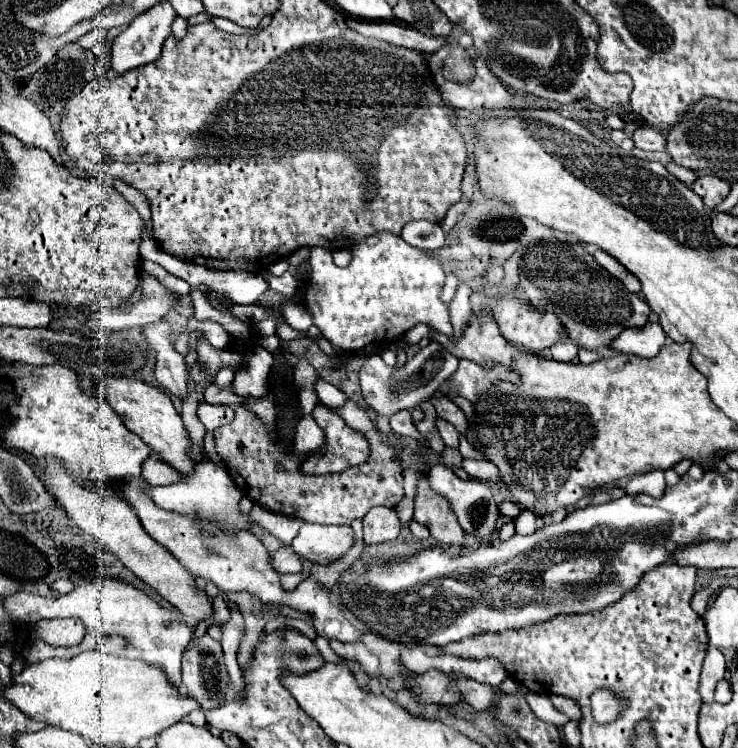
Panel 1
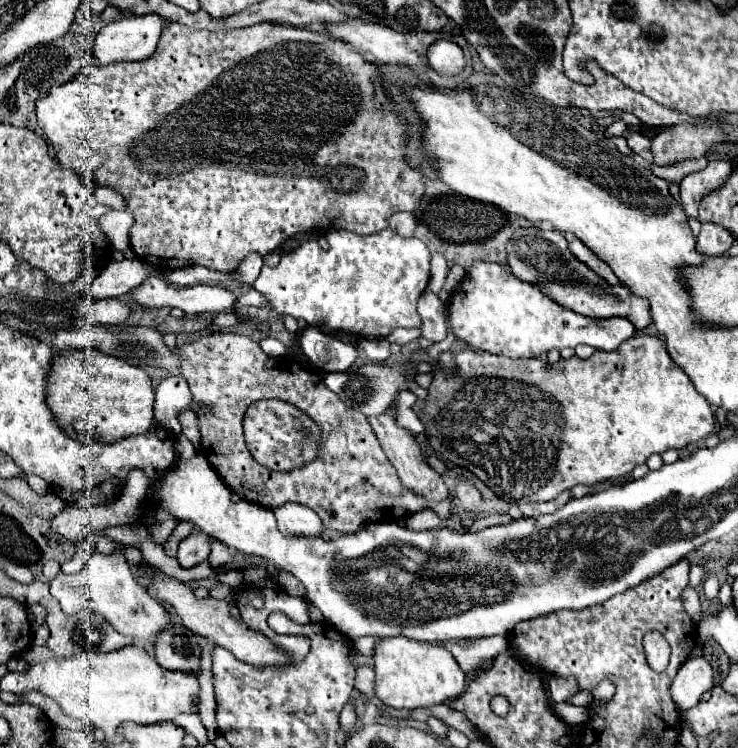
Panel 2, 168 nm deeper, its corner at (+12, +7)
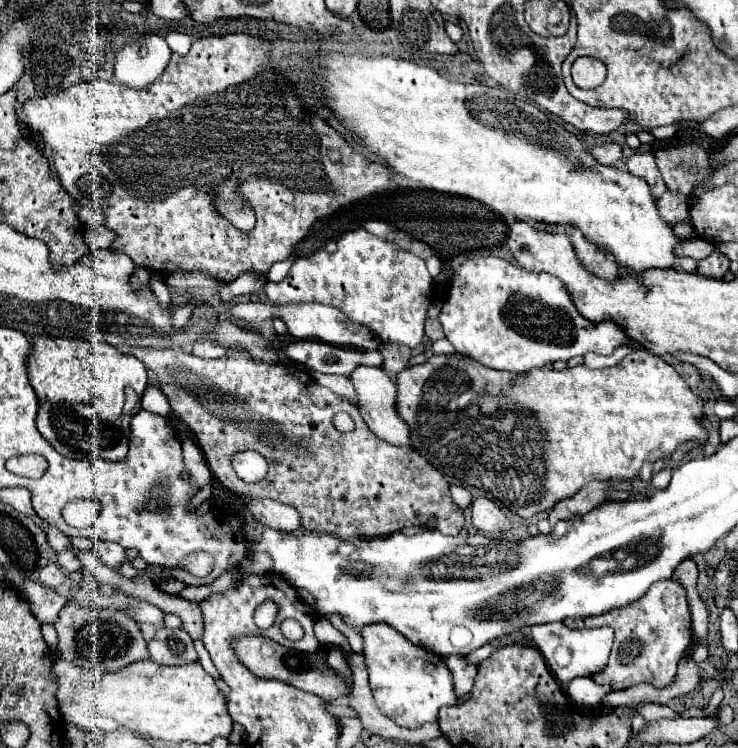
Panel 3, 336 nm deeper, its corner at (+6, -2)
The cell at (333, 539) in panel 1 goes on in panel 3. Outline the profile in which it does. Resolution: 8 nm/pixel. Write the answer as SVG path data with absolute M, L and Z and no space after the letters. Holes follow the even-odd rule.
M240 497L240 501L254 517L258 517L258 521L270 525L272 529L278 529L282 533L296 533L302 529L300 513L290 505L282 505L278 501L250 501L246 497Z

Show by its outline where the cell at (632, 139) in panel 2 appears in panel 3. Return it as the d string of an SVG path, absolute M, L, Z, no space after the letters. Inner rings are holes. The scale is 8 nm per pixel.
M634 153L628 163L626 163L628 171L646 179L648 185L652 187L652 193L656 199L660 199L660 195L666 191L666 185L662 181L662 175L656 167L656 161L654 161L654 155L652 153Z

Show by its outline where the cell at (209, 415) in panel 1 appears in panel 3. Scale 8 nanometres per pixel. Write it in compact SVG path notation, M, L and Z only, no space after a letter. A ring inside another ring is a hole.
M190 302L186 306L176 309L173 313L173 322L175 329L180 329L183 324L186 324L192 315L193 309L195 308L195 302Z

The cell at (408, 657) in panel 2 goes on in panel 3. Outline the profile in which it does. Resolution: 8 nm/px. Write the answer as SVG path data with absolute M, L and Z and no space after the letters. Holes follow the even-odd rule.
M384 623L368 625L360 633L364 637L364 657L376 705L394 723L406 729L416 729L428 721L438 721L438 709L442 705L460 703L450 669L442 657L430 655L426 649L412 645L402 633Z

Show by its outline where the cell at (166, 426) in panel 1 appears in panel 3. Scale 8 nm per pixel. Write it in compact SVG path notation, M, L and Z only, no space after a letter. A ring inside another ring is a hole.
M34 337L34 351L28 357L28 377L40 399L36 417L38 431L62 455L74 459L80 453L90 453L106 461L122 461L128 451L130 419L140 411L142 393L148 387L146 367L132 355L120 353L108 343L88 343L78 339Z

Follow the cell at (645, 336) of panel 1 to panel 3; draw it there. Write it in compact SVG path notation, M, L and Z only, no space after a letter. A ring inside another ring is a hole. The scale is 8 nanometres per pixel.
M476 257L460 265L460 269L452 277L448 299L440 311L440 323L444 327L446 339L460 355L476 359L486 367L510 373L524 373L532 367L542 367L554 361L568 361L588 351L612 355L618 347L628 345L630 341L626 331L614 321L592 323L584 319L574 309L566 287L556 277L548 273L528 273L518 265L498 257Z

